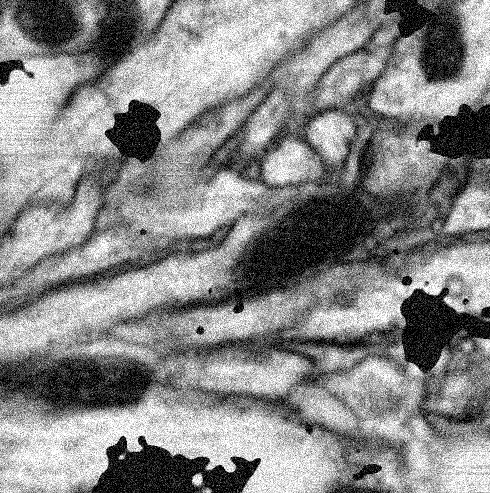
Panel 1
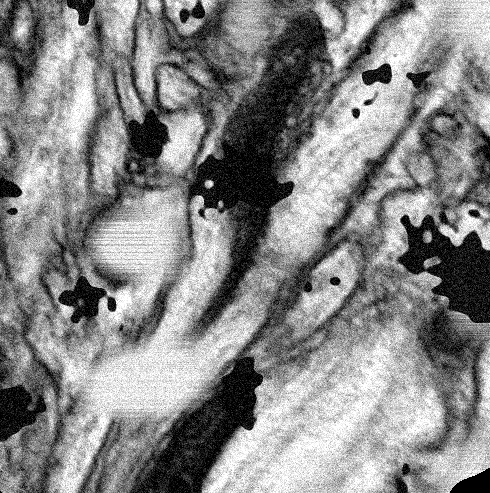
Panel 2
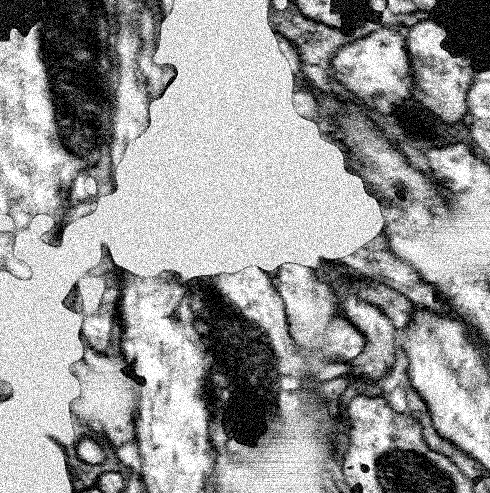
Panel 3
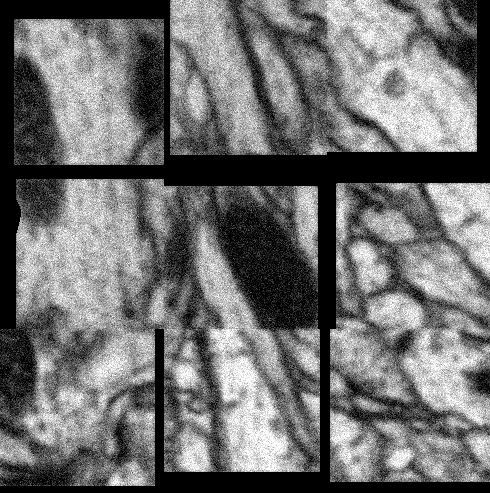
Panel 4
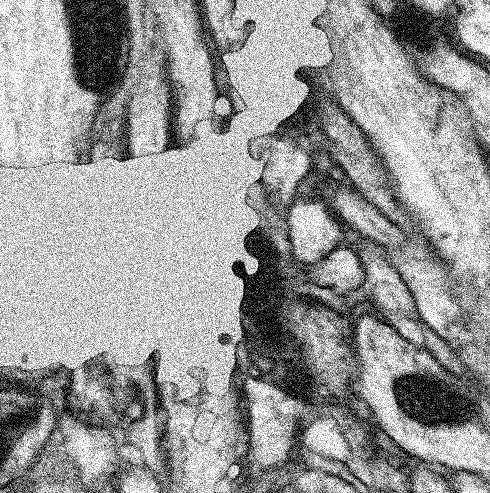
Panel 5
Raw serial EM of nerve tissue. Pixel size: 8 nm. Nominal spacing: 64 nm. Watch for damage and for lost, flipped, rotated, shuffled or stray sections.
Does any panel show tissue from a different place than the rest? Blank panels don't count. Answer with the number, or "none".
none

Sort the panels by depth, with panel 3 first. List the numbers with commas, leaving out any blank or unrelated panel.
3, 2, 5, 1, 4

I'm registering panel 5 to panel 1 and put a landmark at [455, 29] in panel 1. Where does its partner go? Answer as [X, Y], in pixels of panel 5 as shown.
[447, 416]

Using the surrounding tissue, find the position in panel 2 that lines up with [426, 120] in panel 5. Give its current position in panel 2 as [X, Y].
[40, 126]

